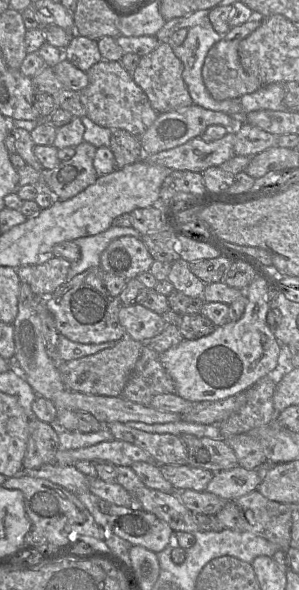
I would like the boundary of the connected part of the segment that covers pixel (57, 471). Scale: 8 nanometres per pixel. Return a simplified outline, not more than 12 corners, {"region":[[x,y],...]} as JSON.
{"region":[[43,465],[19,475],[48,480],[75,495],[90,478],[74,466]]}

